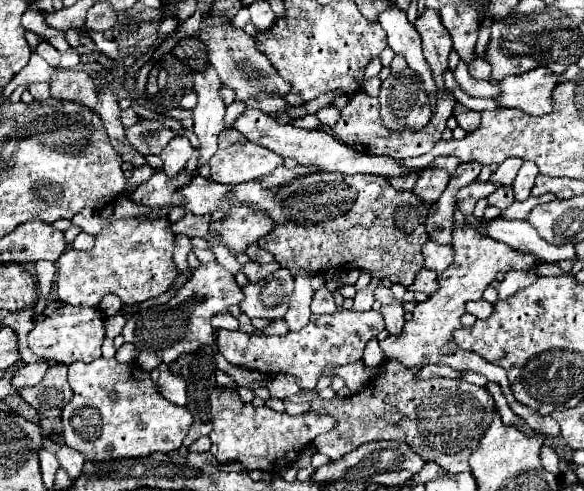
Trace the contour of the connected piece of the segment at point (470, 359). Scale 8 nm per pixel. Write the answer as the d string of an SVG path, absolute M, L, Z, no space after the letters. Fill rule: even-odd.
M457 220L453 226L453 250L455 250L455 260L445 272L439 274L439 278L437 278L439 288L433 294L429 294L427 302L421 302L415 306L413 318L405 324L401 334L387 336L381 342L385 356L395 358L409 368L411 366L427 366L427 364L443 364L443 366L451 366L457 370L479 372L479 374L487 376L491 382L497 382L501 386L501 392L505 394L511 410L521 420L525 420L533 430L543 430L547 436L559 436L557 420L553 420L551 416L541 416L541 414L537 414L537 410L529 410L527 406L521 406L521 402L517 402L513 398L513 392L509 390L507 374L501 366L495 366L495 364L483 360L479 354L473 354L469 350L461 350L453 342L453 330L461 328L461 316L467 312L465 304L469 300L481 300L483 290L495 280L495 276L499 272L511 272L511 270L529 272L533 266L545 264L545 260L541 260L533 254L521 254L521 252L513 250L511 246L505 246L497 240L483 236L481 232L477 232L473 228L473 224L459 224Z

